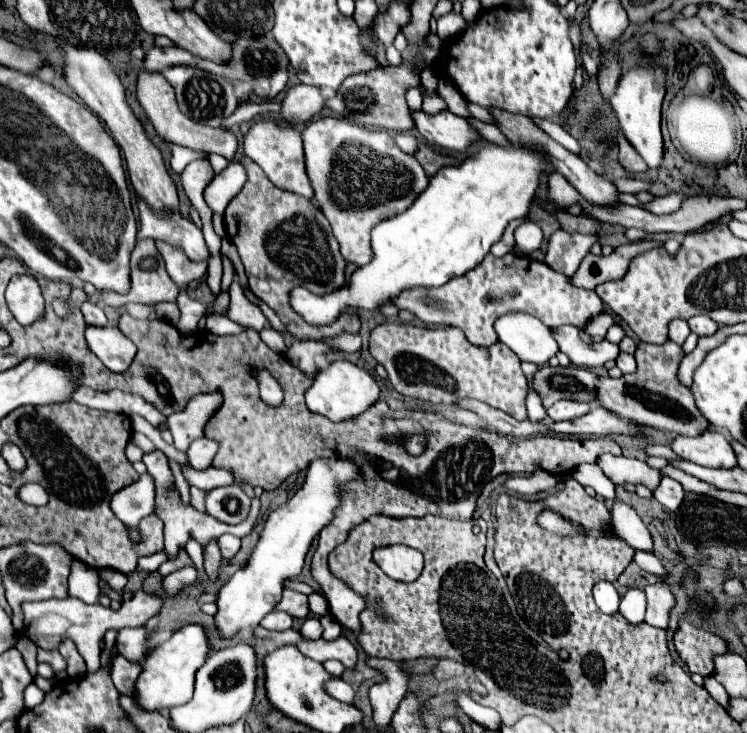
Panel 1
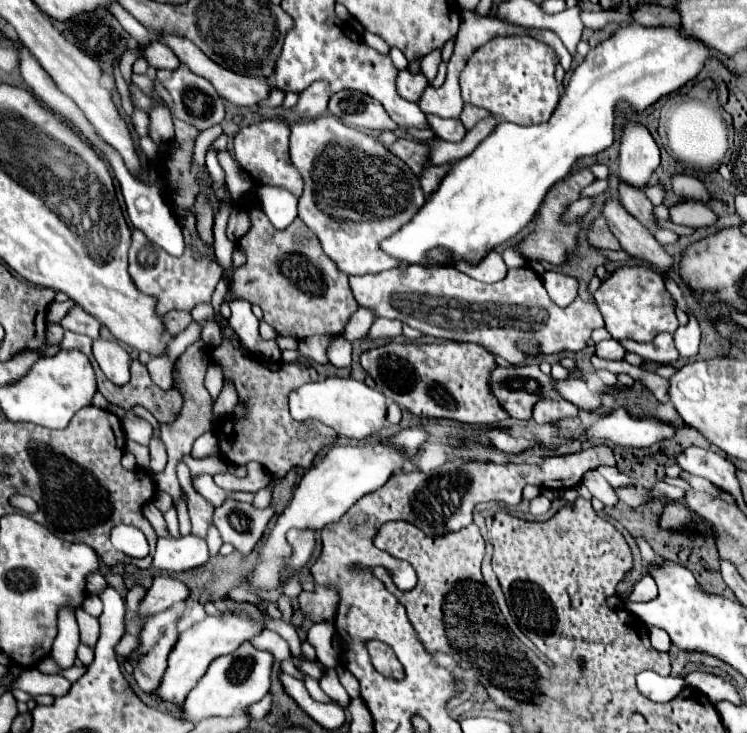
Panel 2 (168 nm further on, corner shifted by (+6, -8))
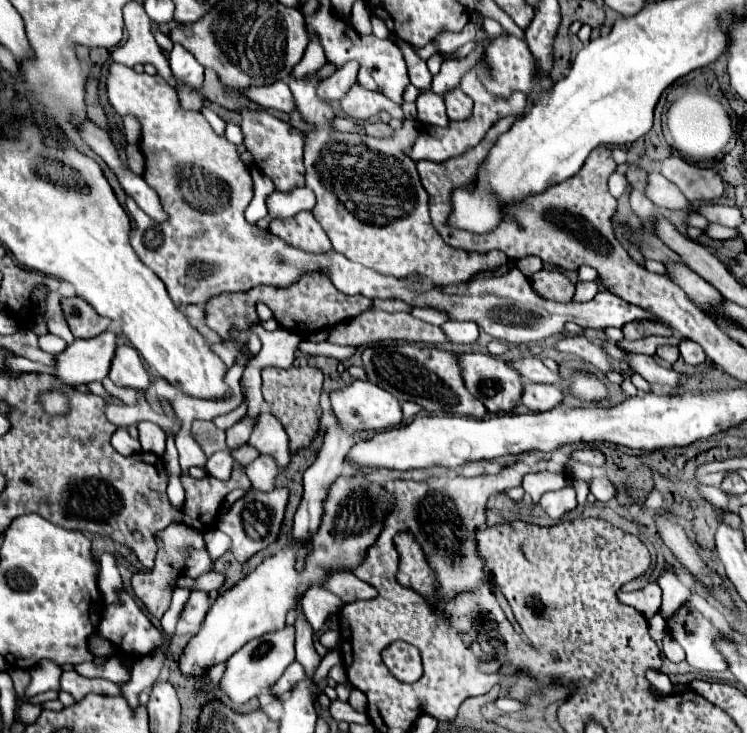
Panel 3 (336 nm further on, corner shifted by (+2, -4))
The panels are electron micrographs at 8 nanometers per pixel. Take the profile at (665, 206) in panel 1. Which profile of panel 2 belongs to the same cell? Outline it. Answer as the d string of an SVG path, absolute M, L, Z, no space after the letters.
M685 200L669 208L669 220L673 224L699 228L699 226L711 226L717 220L717 216L703 202Z

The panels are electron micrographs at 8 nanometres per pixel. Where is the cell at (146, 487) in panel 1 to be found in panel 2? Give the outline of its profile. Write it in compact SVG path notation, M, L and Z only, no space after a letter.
M129 524L115 526L111 532L111 542L119 552L127 554L129 558L143 558L149 554L147 538L143 536L141 530L137 530Z

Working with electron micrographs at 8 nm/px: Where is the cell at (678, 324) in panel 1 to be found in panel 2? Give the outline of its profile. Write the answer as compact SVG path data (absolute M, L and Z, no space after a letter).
M661 332L649 344L639 344L639 342L633 342L633 340L619 340L619 344L629 352L635 352L635 354L647 358L647 360L661 362L661 364L673 364L679 358L679 352L673 344L673 336L669 332L667 334Z

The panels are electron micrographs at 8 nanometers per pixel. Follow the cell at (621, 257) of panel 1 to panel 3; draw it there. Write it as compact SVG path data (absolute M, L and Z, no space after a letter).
M543 268L535 274L529 276L529 280L533 282L533 290L539 296L545 296L547 300L555 300L555 302L569 302L575 294L575 284L569 282L559 270L551 270L551 268Z

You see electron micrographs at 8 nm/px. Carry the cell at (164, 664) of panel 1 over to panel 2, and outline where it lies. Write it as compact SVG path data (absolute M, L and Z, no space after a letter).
M221 610L221 618L215 616L207 616L203 622L191 626L189 630L185 630L181 634L181 638L177 638L169 660L167 660L167 670L163 674L163 680L157 688L157 696L163 702L171 702L171 704L181 704L187 696L187 692L195 686L195 682L205 674L207 664L211 664L217 656L221 654L229 654L233 650L239 648L241 642L249 640L251 636L255 636L257 632L263 630L263 622L261 620L253 620L247 614L241 612L229 612L229 610Z

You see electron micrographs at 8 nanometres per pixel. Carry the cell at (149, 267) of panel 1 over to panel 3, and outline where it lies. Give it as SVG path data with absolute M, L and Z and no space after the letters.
M111 62L105 82L113 110L119 116L135 116L141 124L139 148L145 156L143 180L155 188L167 212L165 222L155 222L127 196L127 212L135 222L129 244L141 262L163 280L175 306L205 304L205 300L219 292L245 292L259 284L287 288L305 274L321 272L329 276L343 294L363 294L381 300L401 298L417 308L437 308L447 312L451 320L471 320L489 336L513 346L561 334L565 322L599 330L609 326L621 328L633 320L649 320L671 328L649 310L627 304L609 292L599 292L593 300L581 304L545 300L533 292L529 278L517 268L503 276L475 278L465 284L435 288L429 280L421 284L421 278L397 280L383 276L371 268L349 262L335 250L327 254L303 252L245 220L245 208L253 198L253 180L247 164L237 154L237 146L227 142L225 136L215 134L201 112L181 108L177 92L159 74L137 74L133 68Z

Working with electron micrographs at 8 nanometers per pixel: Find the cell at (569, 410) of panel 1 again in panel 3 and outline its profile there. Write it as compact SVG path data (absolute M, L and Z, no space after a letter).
M525 384L521 392L521 404L533 412L553 410L557 404L561 404L561 400L563 394L553 384Z

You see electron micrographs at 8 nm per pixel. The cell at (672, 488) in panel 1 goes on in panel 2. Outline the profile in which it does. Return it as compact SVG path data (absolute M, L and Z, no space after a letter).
M633 486L615 490L615 492L617 492L619 500L625 502L627 506L631 506L631 508L637 508L637 506L643 506L643 504L653 502L653 496L651 496L649 492L645 492L645 490L637 490L637 488L633 488Z

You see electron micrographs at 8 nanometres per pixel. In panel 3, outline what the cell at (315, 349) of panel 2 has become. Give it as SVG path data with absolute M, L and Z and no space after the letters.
M367 310L347 322L341 322L339 326L335 326L331 330L329 342L335 344L343 344L343 346L365 346L369 342L377 342L377 340L403 340L403 342L423 342L423 344L441 344L441 342L449 342L449 336L433 324L427 324L415 316L411 316L409 312L383 312L383 310Z

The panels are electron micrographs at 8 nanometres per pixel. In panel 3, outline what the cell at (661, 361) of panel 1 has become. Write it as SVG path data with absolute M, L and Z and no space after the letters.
M527 356L527 358L517 358L511 360L509 364L513 364L513 368L517 368L517 372L521 372L525 382L541 382L541 384L559 384L559 374L551 372L549 368L543 366L543 362L535 356Z

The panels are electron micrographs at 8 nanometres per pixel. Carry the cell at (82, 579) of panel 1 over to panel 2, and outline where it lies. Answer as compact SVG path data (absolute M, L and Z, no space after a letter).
M61 608L61 612L57 614L57 628L59 632L53 642L51 656L59 666L69 668L75 662L75 652L79 646L79 626L73 608Z

